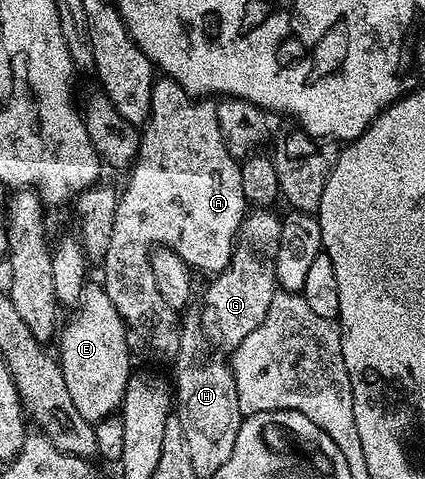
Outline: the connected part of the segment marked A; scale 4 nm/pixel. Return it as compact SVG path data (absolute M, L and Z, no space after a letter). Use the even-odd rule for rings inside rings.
M156 77L151 115L142 127L135 165L126 175L127 187L119 194L113 220L113 237L109 239L109 252L105 252L101 263L101 285L109 300L113 300L113 308L117 308L127 325L127 344L132 354L139 350L135 356L139 360L147 354L147 330L135 330L135 318L139 318L139 270L147 270L151 265L151 230L155 230L156 243L177 251L189 267L196 271L211 270L210 273L216 275L229 264L239 226L249 210L241 188L240 163L229 152L229 148L225 148L215 108L214 101L193 97L172 78Z

